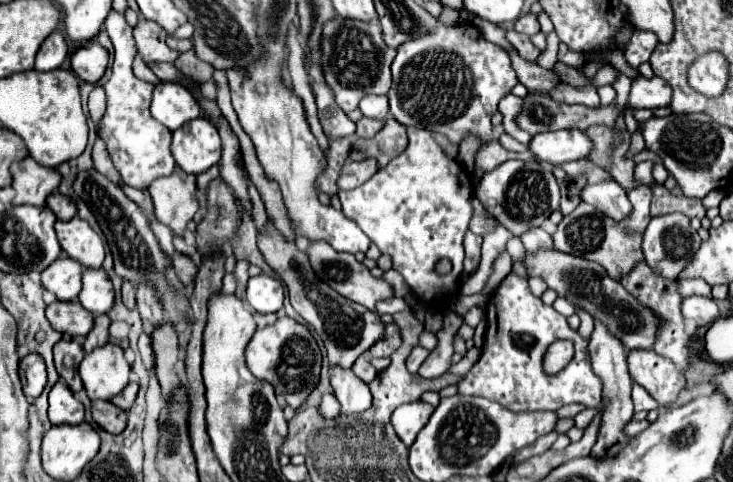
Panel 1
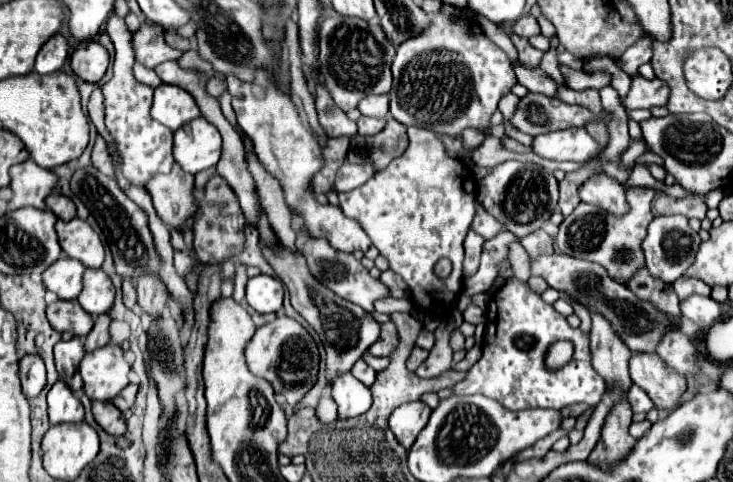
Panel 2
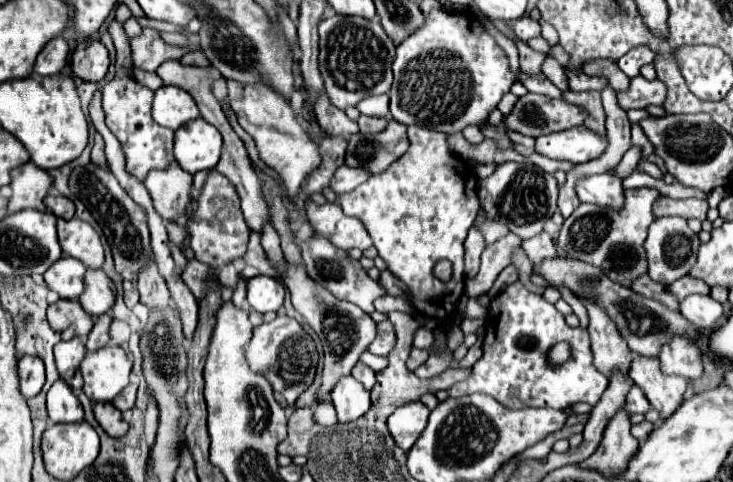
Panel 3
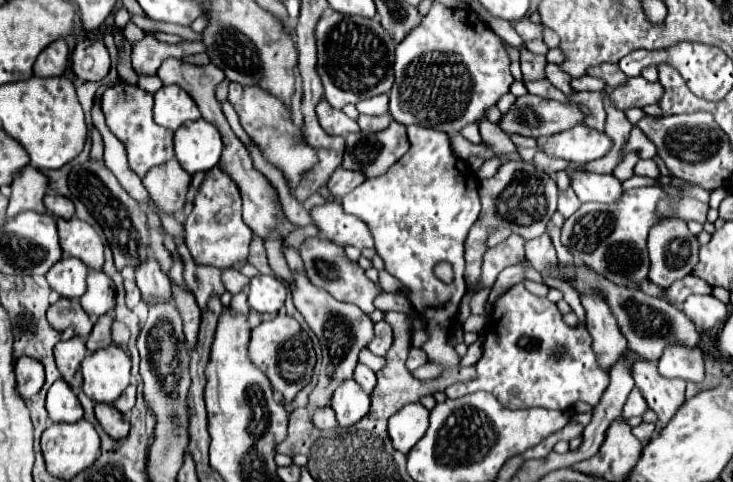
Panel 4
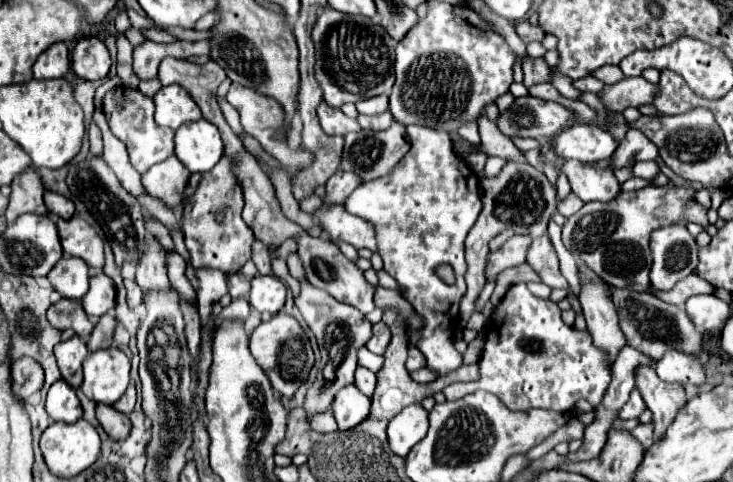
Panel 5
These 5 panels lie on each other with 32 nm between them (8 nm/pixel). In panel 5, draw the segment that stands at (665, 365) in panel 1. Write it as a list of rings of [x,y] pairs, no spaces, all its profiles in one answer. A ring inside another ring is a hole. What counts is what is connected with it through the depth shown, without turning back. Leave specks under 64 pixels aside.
[[[638,366],[636,388],[640,390],[648,410],[654,414],[654,436],[658,438],[676,418],[676,412],[686,404],[684,386],[660,380],[654,366]]]

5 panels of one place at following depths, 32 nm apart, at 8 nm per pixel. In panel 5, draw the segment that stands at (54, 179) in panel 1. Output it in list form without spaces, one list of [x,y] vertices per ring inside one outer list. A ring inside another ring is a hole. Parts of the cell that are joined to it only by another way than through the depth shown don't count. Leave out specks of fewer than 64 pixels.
[[[26,168],[16,180],[12,182],[12,194],[10,194],[10,204],[6,210],[6,220],[12,224],[16,216],[24,212],[36,212],[36,214],[46,214],[44,206],[44,184],[42,178],[36,174],[34,168]]]

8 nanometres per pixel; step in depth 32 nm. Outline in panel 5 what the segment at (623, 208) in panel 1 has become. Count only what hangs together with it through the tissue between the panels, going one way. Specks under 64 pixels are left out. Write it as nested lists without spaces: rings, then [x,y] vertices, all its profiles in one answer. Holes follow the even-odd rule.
[[[566,160],[562,172],[568,176],[572,192],[582,202],[608,202],[620,194],[620,184],[612,170],[596,170],[590,164],[580,164],[576,160]]]

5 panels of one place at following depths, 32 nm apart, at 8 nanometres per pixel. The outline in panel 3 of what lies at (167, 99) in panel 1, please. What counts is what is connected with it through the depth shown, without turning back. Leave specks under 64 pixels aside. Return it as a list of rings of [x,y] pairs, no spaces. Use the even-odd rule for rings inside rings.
[[[160,86],[154,92],[152,118],[172,130],[178,130],[182,124],[198,118],[200,112],[196,108],[194,98],[176,86]]]

